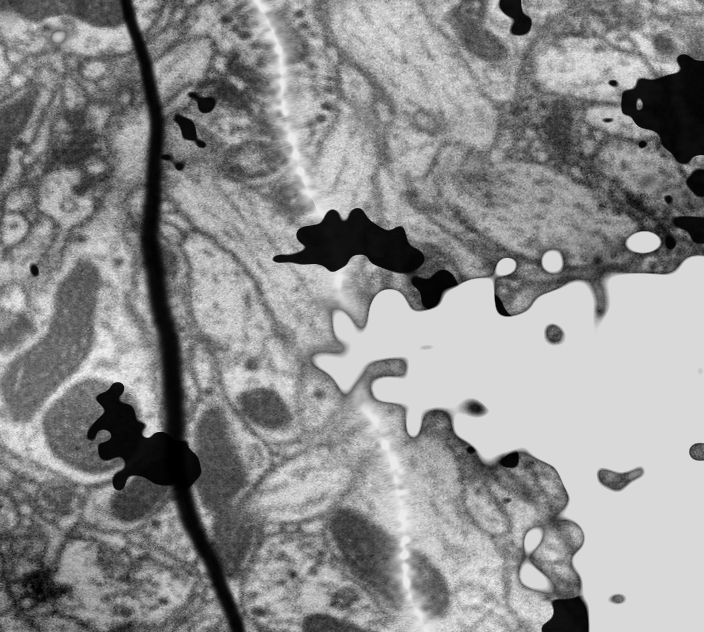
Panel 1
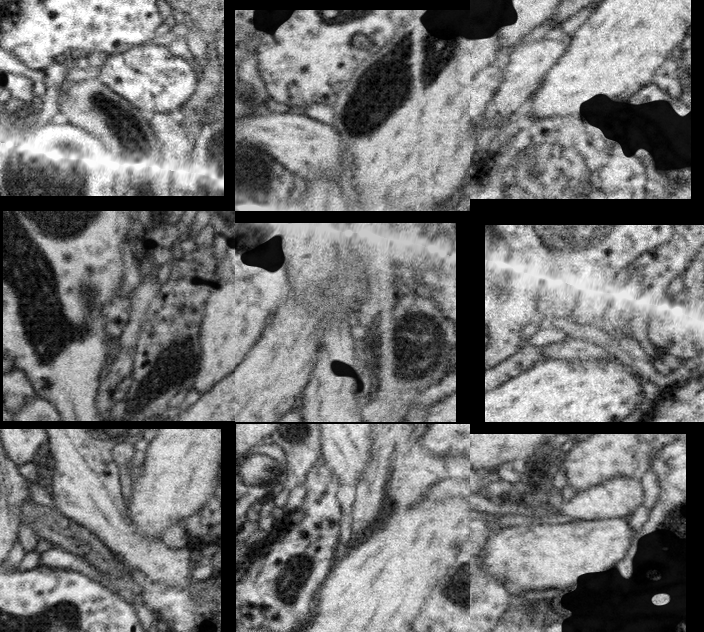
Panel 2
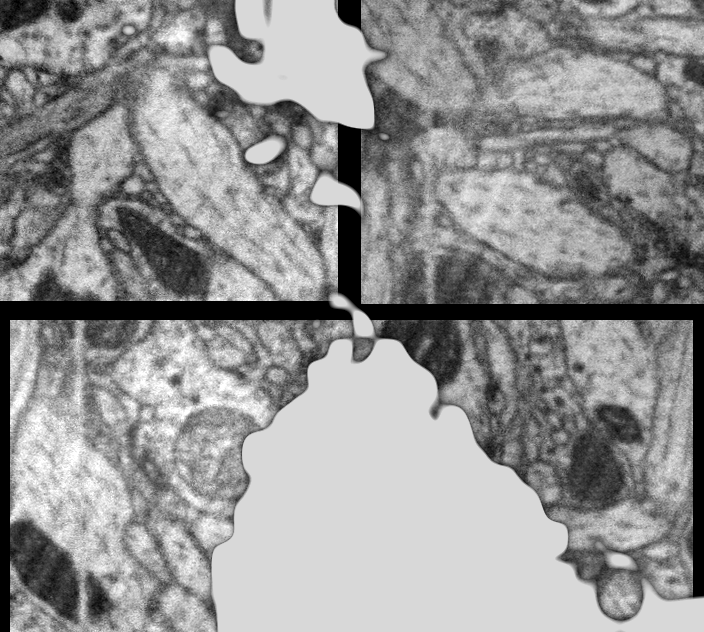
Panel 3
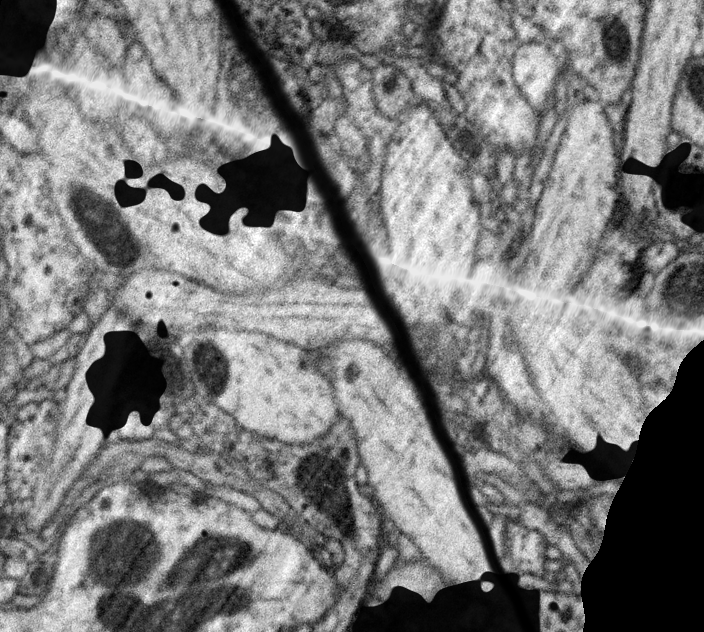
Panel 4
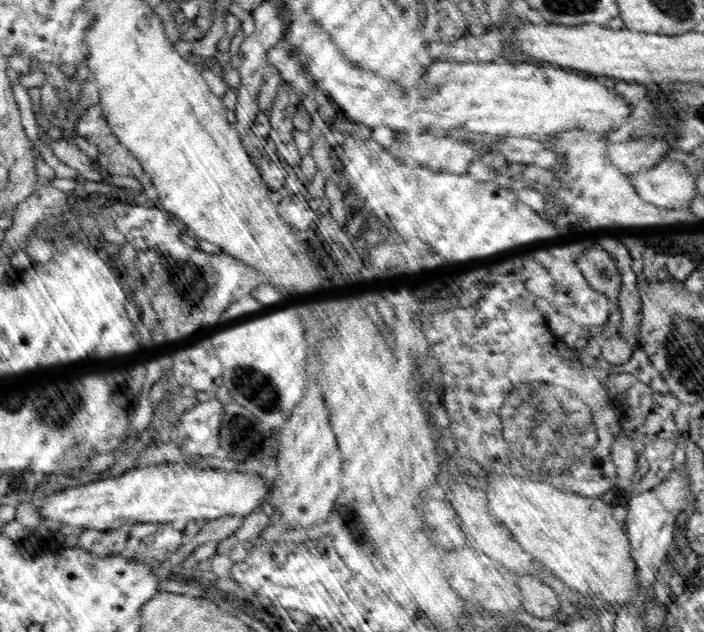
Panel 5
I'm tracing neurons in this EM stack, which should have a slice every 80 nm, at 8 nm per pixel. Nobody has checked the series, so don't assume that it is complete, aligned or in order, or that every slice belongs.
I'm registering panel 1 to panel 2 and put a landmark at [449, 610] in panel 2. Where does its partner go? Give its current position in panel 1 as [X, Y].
[451, 2]

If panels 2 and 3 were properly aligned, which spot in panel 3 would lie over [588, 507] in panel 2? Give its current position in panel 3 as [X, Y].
[634, 134]

